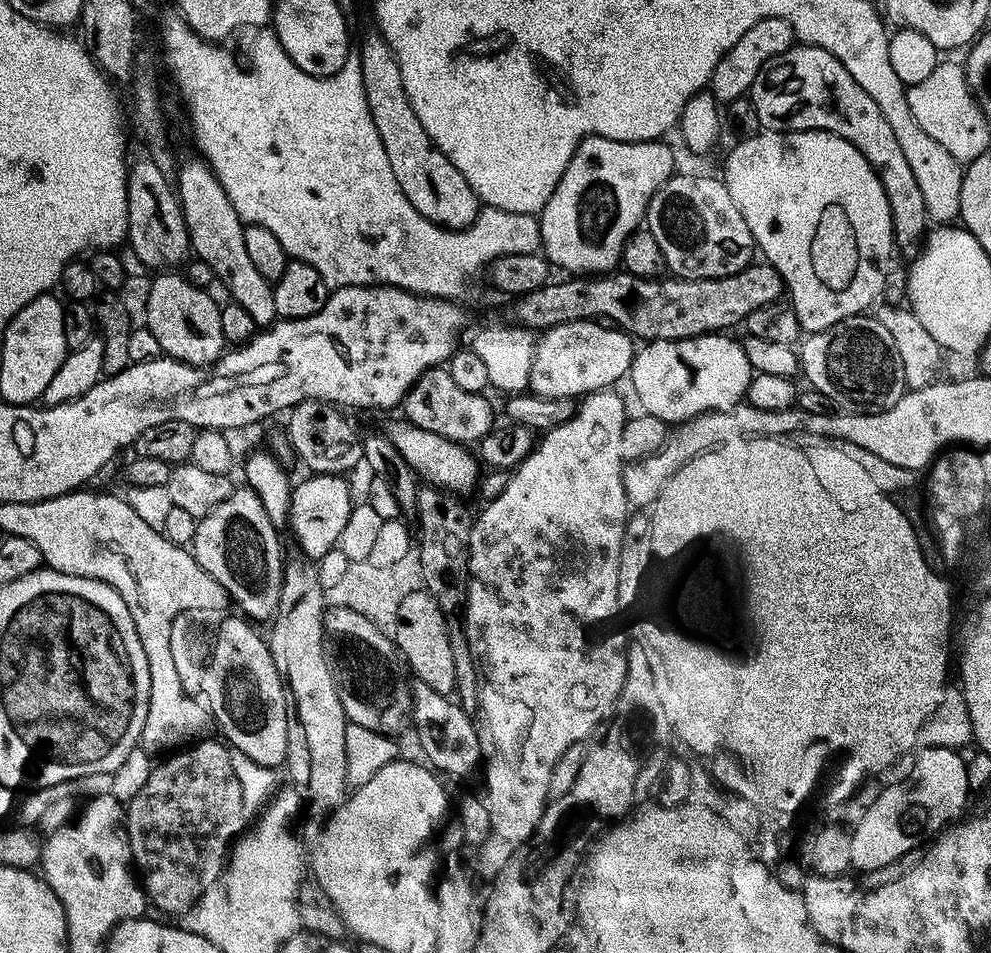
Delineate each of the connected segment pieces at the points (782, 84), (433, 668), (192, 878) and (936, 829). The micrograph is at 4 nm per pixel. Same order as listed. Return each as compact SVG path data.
M809 44L793 46L786 54L766 62L762 66L762 74L754 82L750 99L754 110L758 114L758 122L764 132L782 132L791 134L793 132L829 132L854 146L866 162L878 174L882 182L882 190L886 190L886 198L890 202L890 214L892 215L892 225L896 235L895 247L913 248L921 247L926 233L930 228L928 211L926 210L926 198L922 198L922 186L918 186L918 178L914 178L914 170L910 167L910 162L906 162L906 154L902 151L902 146L898 143L898 138L894 135L894 130L890 130L890 122L886 122L886 114L878 110L878 102L850 78L850 70L842 66L834 54L830 54L821 48L815 48Z
M412 593L398 606L394 648L404 655L405 662L412 667L413 674L429 688L429 693L451 697L457 691L453 651L450 650L449 637L446 635L446 618L430 593Z
M197 743L187 750L169 755L165 764L158 765L149 774L148 781L133 798L132 808L130 804L126 812L131 835L148 855L148 868L152 873L146 876L146 887L151 899L155 907L157 904L158 907L177 914L199 907L209 893L221 887L230 867L234 845L246 831L242 790L230 766L229 749L223 743L204 743Z
M924 748L917 758L912 773L901 784L888 788L877 799L875 806L869 810L858 828L860 852L864 855L864 863L871 868L892 868L899 860L915 854L919 848L927 849L935 836L940 836L964 812L968 804L970 791L967 786L967 763L959 751L951 748Z

